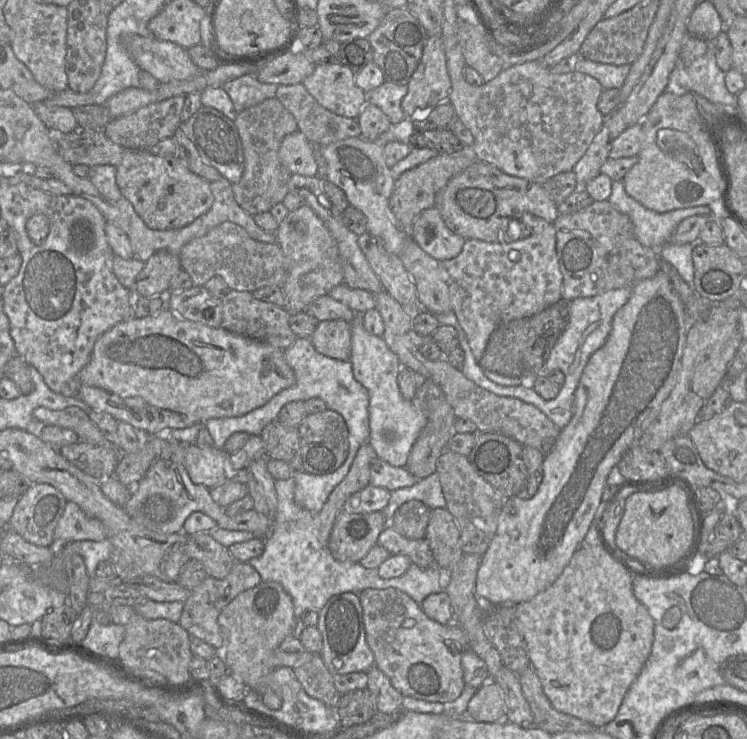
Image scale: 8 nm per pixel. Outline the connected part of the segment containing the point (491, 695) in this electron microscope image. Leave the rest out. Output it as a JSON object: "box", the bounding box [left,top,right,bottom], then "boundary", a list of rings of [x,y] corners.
{"box":[466,680,508,723],"boundary":[[[494,680],[476,690],[468,703],[466,717],[481,723],[508,722],[502,690]]]}

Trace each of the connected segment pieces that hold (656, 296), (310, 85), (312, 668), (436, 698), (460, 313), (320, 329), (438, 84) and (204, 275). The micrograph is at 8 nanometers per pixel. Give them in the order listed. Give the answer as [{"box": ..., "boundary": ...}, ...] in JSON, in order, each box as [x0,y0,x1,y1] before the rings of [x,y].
[{"box":[475,270,690,606],"boundary":[[[659,270],[658,273],[652,278],[642,280],[634,286],[628,301],[613,316],[612,327],[606,342],[588,359],[575,391],[572,406],[572,418],[569,423],[561,429],[554,446],[544,456],[542,465],[543,478],[538,490],[533,497],[528,499],[522,499],[518,496],[504,499],[504,503],[498,517],[496,533],[492,538],[487,550],[482,555],[480,566],[477,571],[475,593],[483,603],[494,606],[502,606],[516,605],[518,603],[528,601],[539,592],[549,587],[561,575],[564,568],[569,563],[572,555],[581,545],[589,527],[592,524],[594,514],[602,503],[602,493],[607,485],[606,481],[611,469],[614,466],[617,466],[622,456],[631,447],[638,443],[645,430],[658,416],[663,402],[668,398],[674,386],[676,385],[681,370],[682,356],[689,326],[690,321],[687,317],[686,306],[677,295],[669,278],[663,271]]]},{"box":[303,63,367,119],"boundary":[[[339,63],[316,65],[303,82],[307,92],[325,109],[357,119],[367,94],[356,85],[355,74]]]},{"box":[292,654,341,708],"boundary":[[[314,654],[308,662],[292,669],[308,696],[327,707],[337,708],[341,694],[335,688],[333,675],[328,671],[321,654]]]},{"box":[359,588,469,702],"boundary":[[[367,588],[359,593],[366,641],[378,667],[390,680],[392,686],[403,697],[413,697],[427,702],[454,702],[462,693],[465,683],[461,659],[469,649],[466,632],[457,623],[441,624],[429,618],[420,604],[397,588]]]},{"box":[440,224,562,362],"boundary":[[[553,224],[542,232],[512,243],[489,243],[467,239],[458,256],[440,262],[449,287],[451,309],[465,331],[477,362],[484,354],[491,333],[501,323],[532,316],[562,299],[562,274],[556,252],[556,232]]]},{"box":[310,320,352,361],"boundary":[[[344,320],[320,321],[310,339],[318,353],[333,359],[350,361],[352,331],[349,322]]]},{"box":[401,37,450,119],"boundary":[[[427,37],[420,62],[408,82],[408,93],[401,102],[406,118],[409,119],[415,110],[448,100],[450,87],[442,38]]]},{"box":[178,222,288,293],"boundary":[[[232,222],[221,223],[205,235],[192,239],[183,246],[178,257],[181,269],[190,276],[194,286],[204,286],[210,278],[220,276],[230,290],[252,293],[266,286],[282,287],[288,277],[287,260],[276,242],[256,241],[242,227]]]}]

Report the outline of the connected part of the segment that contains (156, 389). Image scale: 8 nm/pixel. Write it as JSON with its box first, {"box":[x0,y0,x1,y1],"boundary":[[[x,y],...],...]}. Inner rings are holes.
{"box":[78,308,295,434],"boundary":[[[164,308],[155,315],[121,321],[96,340],[91,360],[78,374],[78,397],[90,409],[107,412],[116,420],[147,434],[190,427],[211,418],[242,416],[295,384],[295,375],[285,361],[284,351],[221,327],[208,327],[183,319]],[[136,396],[143,397],[147,406],[142,409],[132,406],[130,399]]]}

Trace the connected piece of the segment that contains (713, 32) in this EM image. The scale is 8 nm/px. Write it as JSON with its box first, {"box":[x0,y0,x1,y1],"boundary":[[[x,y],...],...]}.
{"box":[686,2,725,42],"boundary":[[[710,2],[697,4],[689,16],[686,25],[687,35],[706,42],[713,42],[725,31],[725,23]]]}

